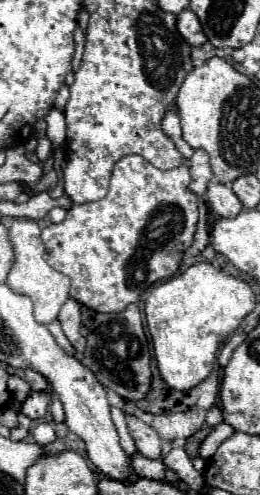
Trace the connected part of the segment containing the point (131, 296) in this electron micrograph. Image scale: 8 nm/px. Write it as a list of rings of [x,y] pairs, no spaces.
[[[126,155],[112,169],[110,191],[104,199],[72,205],[62,223],[48,225],[42,231],[46,261],[70,277],[70,297],[92,311],[118,313],[126,305],[136,303],[152,283],[172,277],[180,267],[182,253],[192,245],[198,223],[198,197],[188,191],[188,183],[190,173],[186,165],[162,171],[140,155]]]

